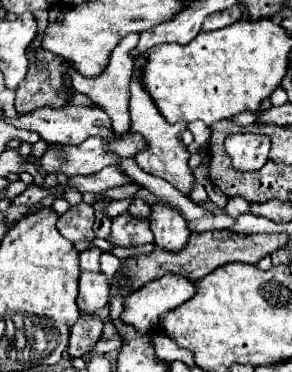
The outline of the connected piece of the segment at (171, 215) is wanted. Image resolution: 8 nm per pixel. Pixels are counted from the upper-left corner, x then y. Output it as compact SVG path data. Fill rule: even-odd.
M159 202L153 206L151 212L151 230L155 234L155 246L167 250L167 252L179 252L187 246L191 230L185 222L185 218L181 218L181 214Z

